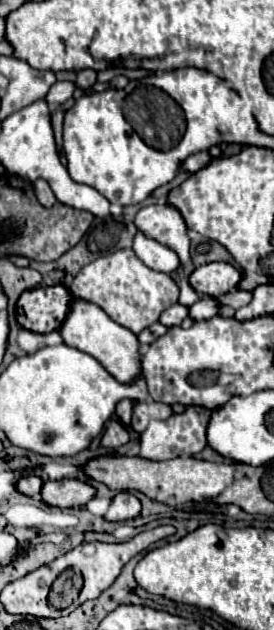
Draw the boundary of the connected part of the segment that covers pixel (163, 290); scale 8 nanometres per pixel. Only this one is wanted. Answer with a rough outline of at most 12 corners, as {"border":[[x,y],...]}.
{"border":[[133,250],[77,274],[75,298],[139,334],[179,298]]}

